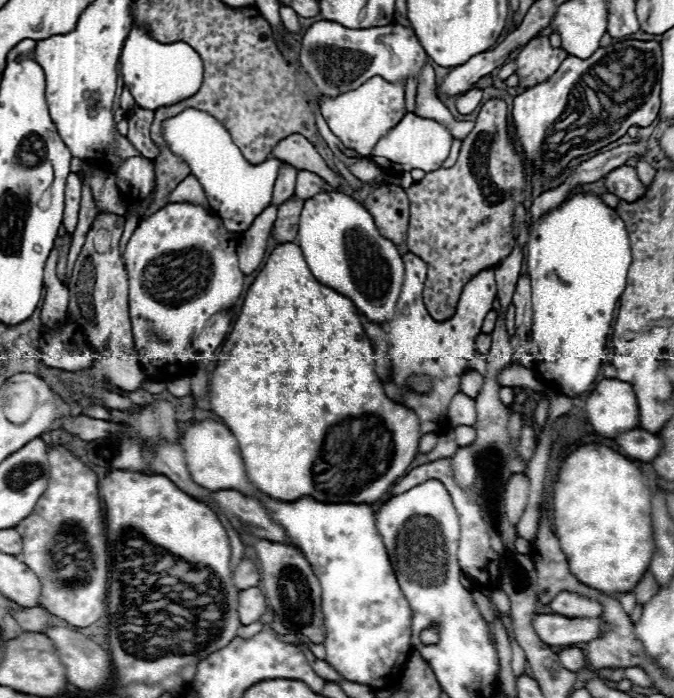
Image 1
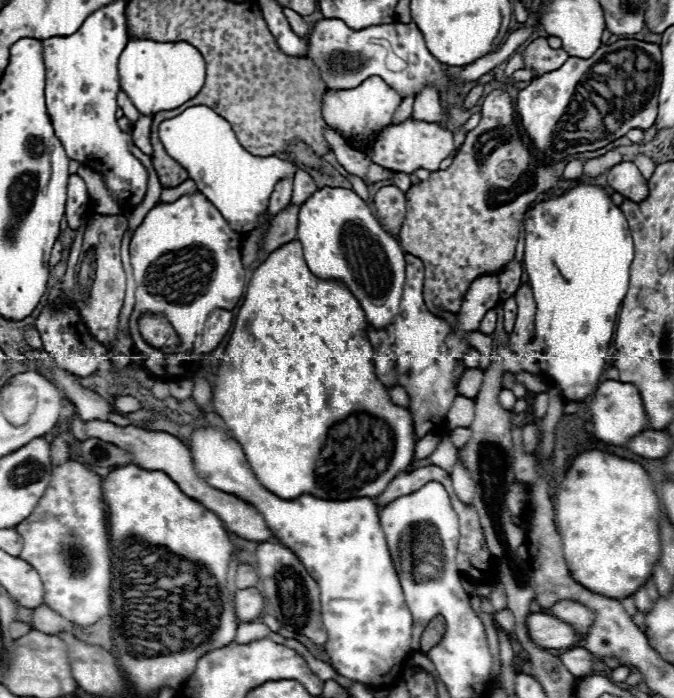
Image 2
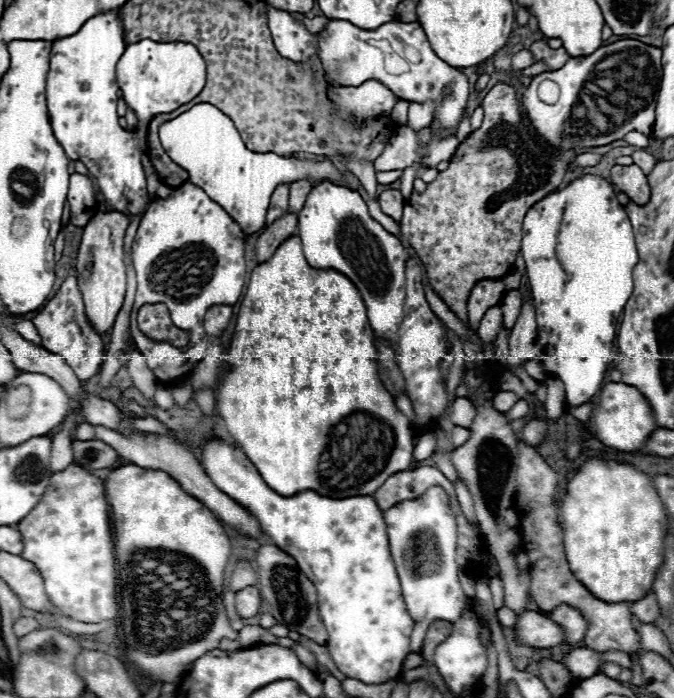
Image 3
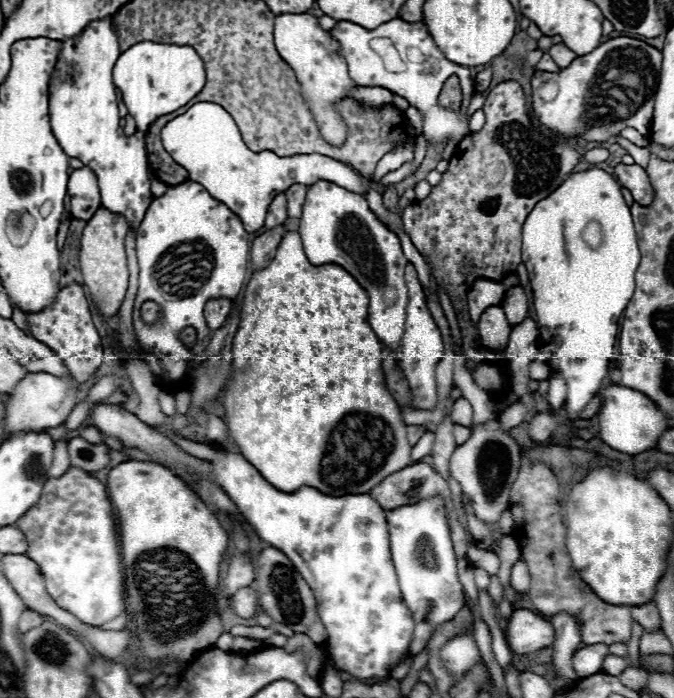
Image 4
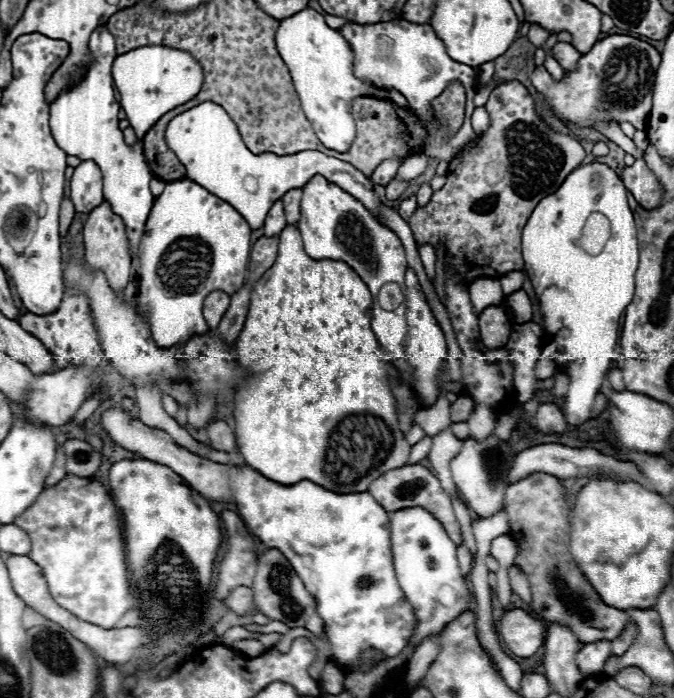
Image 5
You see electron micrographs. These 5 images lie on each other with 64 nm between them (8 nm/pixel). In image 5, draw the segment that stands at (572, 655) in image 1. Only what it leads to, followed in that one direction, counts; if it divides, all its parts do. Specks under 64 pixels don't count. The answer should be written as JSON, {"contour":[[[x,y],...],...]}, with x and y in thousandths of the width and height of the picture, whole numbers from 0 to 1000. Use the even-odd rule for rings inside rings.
{"contour":[[[887,917],[878,923],[866,923],[864,931],[855,937],[855,948],[866,968],[884,968],[893,963],[896,951],[905,940],[908,940],[908,920]]]}

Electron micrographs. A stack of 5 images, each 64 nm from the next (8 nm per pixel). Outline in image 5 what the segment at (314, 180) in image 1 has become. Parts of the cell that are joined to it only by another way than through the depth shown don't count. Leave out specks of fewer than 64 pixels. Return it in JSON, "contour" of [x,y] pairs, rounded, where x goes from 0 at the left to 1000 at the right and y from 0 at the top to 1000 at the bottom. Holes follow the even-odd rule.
{"contour":[[[445,269],[427,272],[427,275],[418,281],[421,307],[424,307],[427,321],[442,318],[442,312],[445,312],[445,284],[448,284],[448,272],[445,272]]]}

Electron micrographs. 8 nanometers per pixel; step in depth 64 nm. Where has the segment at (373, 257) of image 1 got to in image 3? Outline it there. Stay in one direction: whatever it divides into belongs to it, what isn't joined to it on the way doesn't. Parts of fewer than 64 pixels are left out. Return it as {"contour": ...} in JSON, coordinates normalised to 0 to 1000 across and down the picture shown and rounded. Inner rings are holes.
{"contour":[[[475,261],[463,269],[463,275],[454,284],[451,298],[442,304],[442,335],[448,341],[451,367],[463,384],[496,384],[513,393],[528,413],[534,415],[543,441],[546,441],[546,461],[558,481],[573,484],[588,493],[591,467],[599,456],[599,427],[602,427],[602,404],[599,404],[599,378],[605,372],[605,364],[599,361],[593,344],[573,332],[549,307],[540,284],[510,266],[499,266],[493,261]]]}

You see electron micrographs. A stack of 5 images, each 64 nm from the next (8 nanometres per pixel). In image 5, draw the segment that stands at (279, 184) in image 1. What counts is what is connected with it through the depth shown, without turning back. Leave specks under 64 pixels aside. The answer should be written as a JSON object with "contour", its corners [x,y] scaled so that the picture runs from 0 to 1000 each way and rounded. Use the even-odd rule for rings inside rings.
{"contour":[[[412,287],[412,289],[401,298],[401,304],[398,304],[398,309],[395,309],[395,318],[392,318],[392,338],[398,338],[398,341],[412,338],[412,335],[421,330],[421,324],[424,324],[421,298],[418,298],[418,289]]]}

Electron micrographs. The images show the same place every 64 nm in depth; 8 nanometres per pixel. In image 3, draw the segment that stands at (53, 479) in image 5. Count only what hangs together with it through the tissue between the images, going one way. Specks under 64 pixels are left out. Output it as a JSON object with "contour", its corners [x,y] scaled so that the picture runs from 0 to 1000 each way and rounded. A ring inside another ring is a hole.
{"contour":[[[86,619],[77,628],[77,656],[74,656],[74,673],[92,676],[107,665],[107,645],[104,645],[107,625],[98,619]]]}

